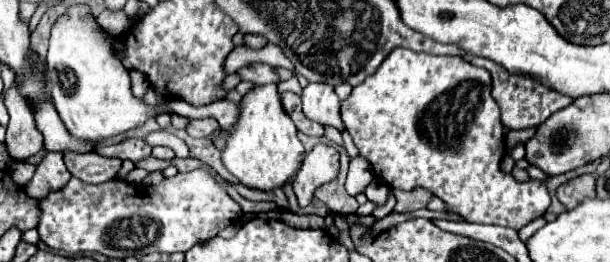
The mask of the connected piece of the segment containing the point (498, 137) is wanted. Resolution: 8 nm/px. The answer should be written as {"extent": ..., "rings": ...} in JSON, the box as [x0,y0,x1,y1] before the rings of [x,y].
{"extent":[342,48,552,230],"rings":[[[396,48],[364,84],[358,84],[352,94],[342,100],[342,120],[360,150],[360,156],[372,164],[376,176],[388,186],[400,190],[424,188],[446,204],[446,212],[458,214],[466,222],[498,224],[520,230],[542,216],[552,198],[544,182],[518,182],[512,174],[500,170],[500,160],[506,154],[504,126],[500,122],[500,108],[490,96],[490,90],[490,72],[472,66],[460,56],[432,56]]]}

